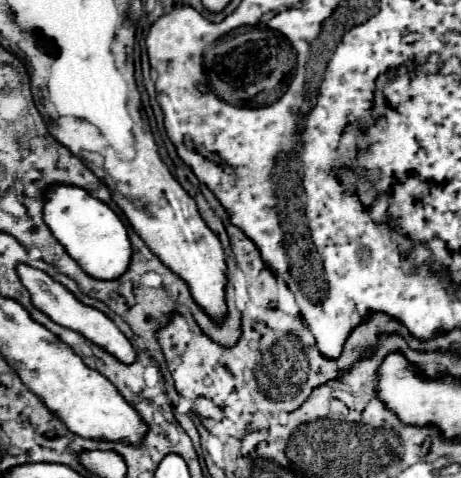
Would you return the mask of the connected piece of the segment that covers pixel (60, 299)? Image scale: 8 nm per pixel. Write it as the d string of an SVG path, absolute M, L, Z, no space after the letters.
M18 264L18 276L20 276L22 284L26 286L26 290L30 292L32 304L34 304L38 310L42 310L46 316L50 316L56 324L80 332L82 336L86 336L86 338L92 340L94 344L102 346L106 352L114 354L114 356L116 356L120 362L124 362L124 364L134 362L136 350L132 348L130 340L116 328L116 324L114 324L104 312L100 312L100 310L96 310L96 308L92 308L92 306L82 304L66 286L58 284L54 278L46 276L46 272L42 272L42 270L38 270L38 268L30 268L28 264Z

